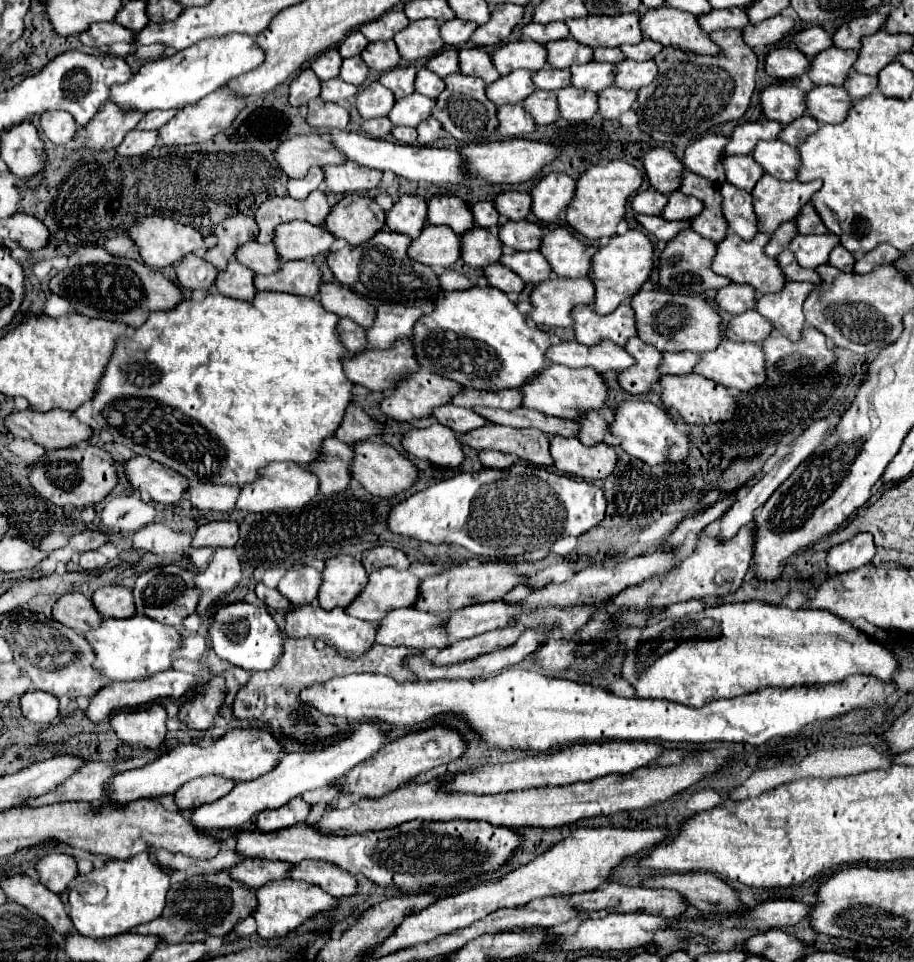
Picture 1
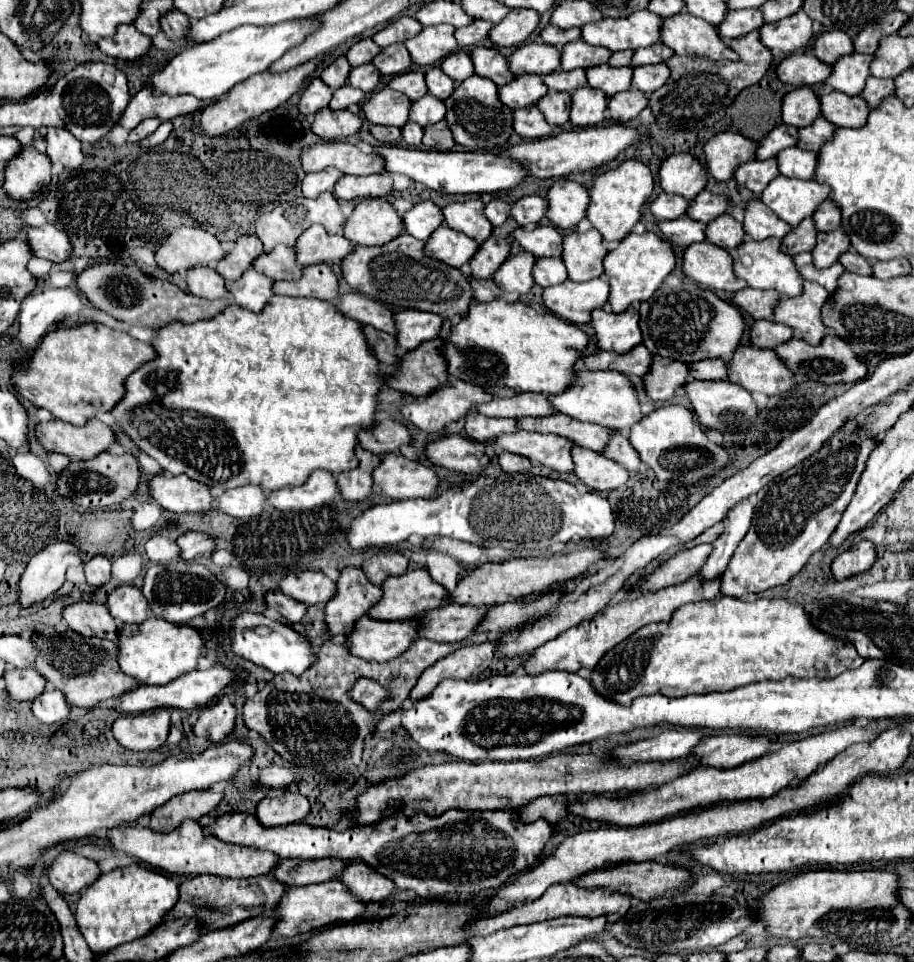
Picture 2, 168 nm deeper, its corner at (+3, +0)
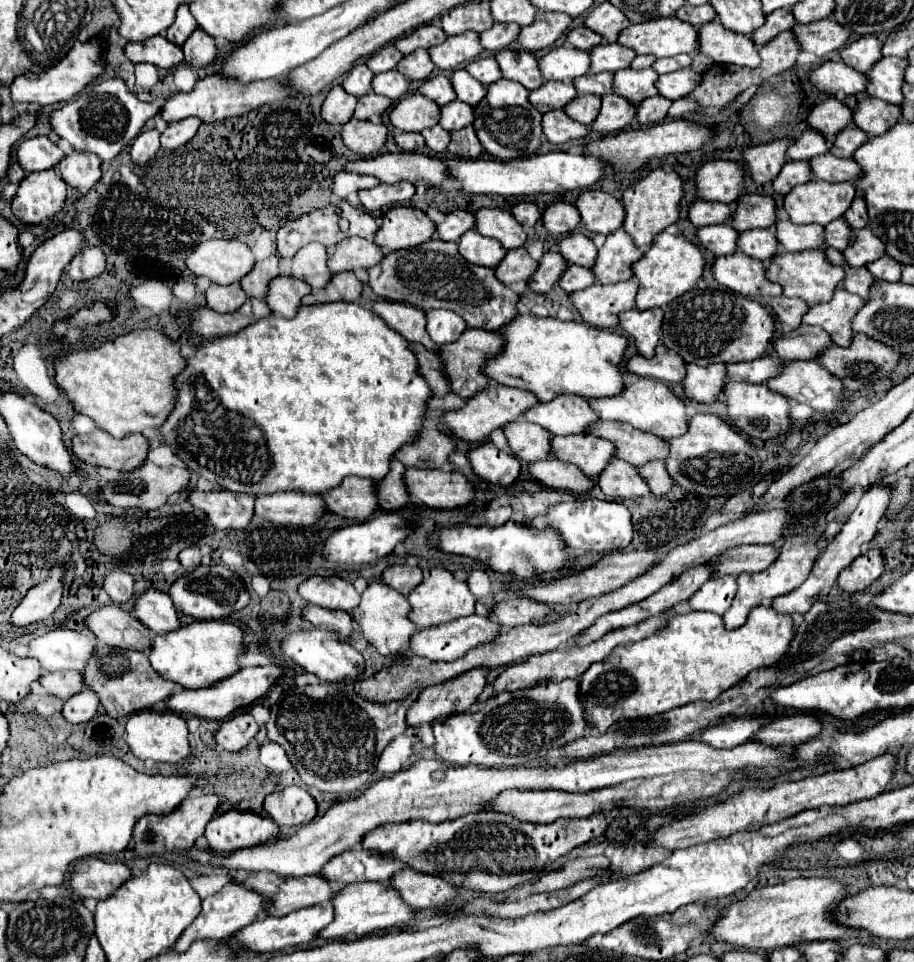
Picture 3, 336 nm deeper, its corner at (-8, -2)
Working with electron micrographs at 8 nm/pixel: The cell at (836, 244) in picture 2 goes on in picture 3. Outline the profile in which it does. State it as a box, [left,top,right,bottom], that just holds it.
[845,229,885,267]

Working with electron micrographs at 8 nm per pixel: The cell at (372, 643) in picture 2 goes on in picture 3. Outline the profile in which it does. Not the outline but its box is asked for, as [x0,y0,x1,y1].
[411,615,503,661]

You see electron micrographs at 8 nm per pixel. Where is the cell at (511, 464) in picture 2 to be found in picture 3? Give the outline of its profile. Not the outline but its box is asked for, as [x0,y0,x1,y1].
[529,457,597,495]

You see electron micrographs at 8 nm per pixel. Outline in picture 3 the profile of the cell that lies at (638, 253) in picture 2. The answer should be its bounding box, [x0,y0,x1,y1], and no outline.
[633,231,705,309]

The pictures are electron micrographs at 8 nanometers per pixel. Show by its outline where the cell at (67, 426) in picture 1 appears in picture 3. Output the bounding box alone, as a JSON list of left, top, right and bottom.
[73,429,149,471]

